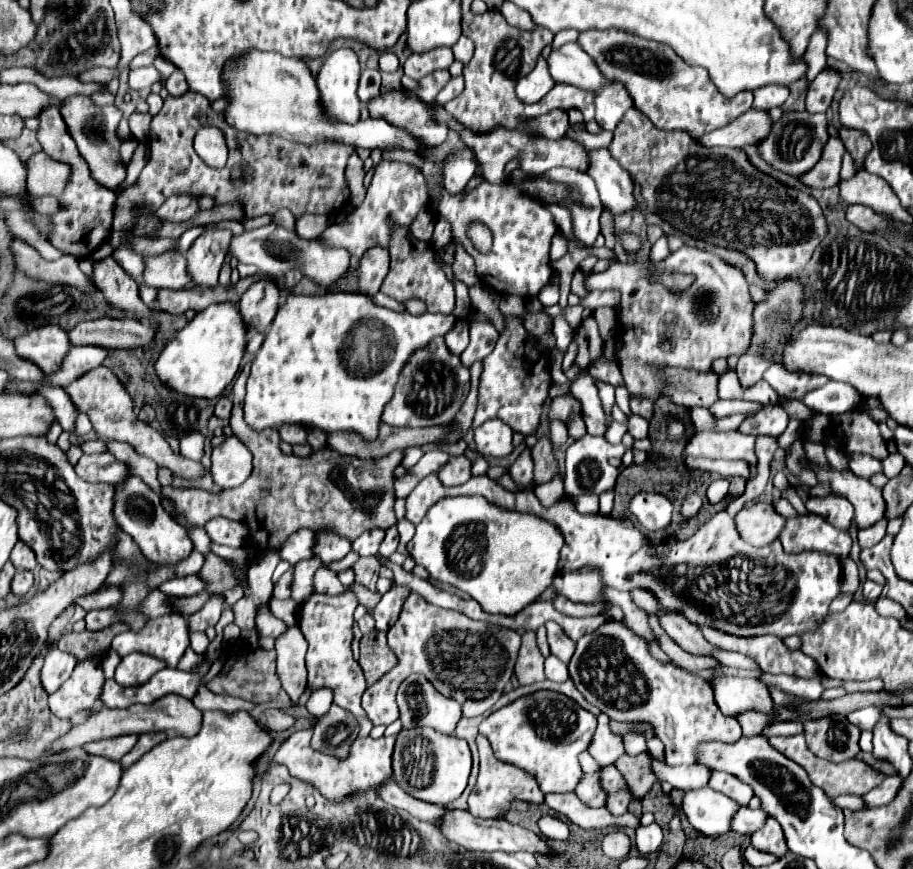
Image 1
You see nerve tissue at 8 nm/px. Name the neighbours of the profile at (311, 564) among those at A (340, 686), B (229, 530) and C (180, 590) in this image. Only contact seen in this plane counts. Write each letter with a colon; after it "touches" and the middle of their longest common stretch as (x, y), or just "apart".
A: touches (307, 597)
B: apart
C: apart

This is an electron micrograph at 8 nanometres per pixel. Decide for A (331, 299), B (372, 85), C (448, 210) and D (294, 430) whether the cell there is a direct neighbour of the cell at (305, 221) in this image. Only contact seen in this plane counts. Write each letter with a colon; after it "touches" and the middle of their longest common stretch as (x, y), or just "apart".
A: apart
B: apart
C: apart
D: apart

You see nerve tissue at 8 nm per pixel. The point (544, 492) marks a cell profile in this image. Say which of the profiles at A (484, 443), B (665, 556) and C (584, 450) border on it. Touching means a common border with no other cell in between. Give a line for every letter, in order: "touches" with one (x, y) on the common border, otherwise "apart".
A: apart
B: touches (543, 503)
C: touches (563, 484)

